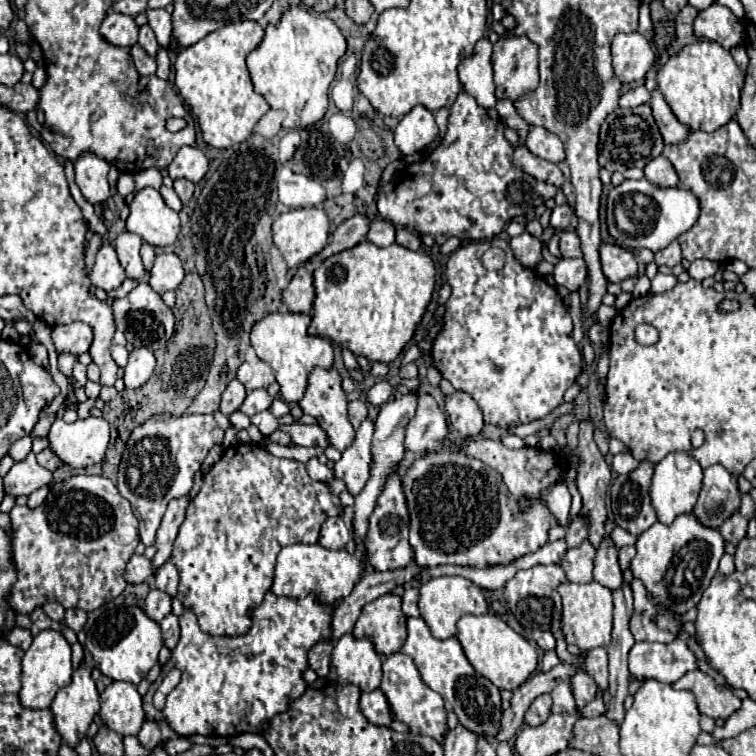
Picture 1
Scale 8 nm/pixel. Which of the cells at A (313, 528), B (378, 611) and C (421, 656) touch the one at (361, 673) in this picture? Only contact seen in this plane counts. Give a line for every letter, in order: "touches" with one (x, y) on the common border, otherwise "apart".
A: apart
B: touches (370, 640)
C: apart

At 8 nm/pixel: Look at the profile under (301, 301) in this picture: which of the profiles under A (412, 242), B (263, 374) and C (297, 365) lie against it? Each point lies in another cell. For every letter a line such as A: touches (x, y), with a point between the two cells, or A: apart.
A: apart
B: apart
C: touches (297, 312)

